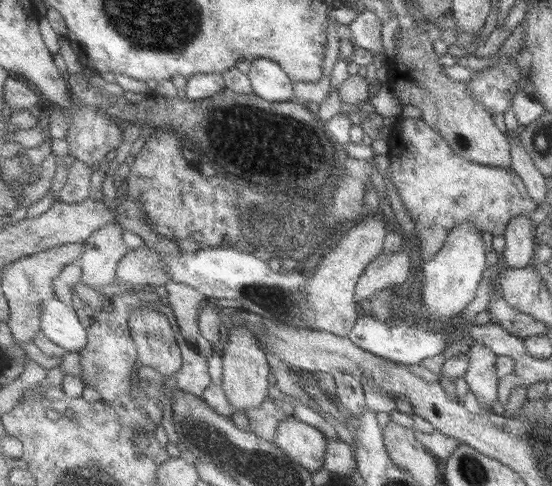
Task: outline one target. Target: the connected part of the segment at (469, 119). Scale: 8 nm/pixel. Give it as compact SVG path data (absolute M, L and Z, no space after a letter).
M400 29L394 47L395 64L389 68L386 84L402 106L416 106L421 111L421 120L437 129L450 143L451 148L465 156L492 167L511 169L512 146L507 132L501 132L495 124L493 113L470 95L468 84L451 80L445 68L439 64L439 55L433 48L435 34L417 29Z

